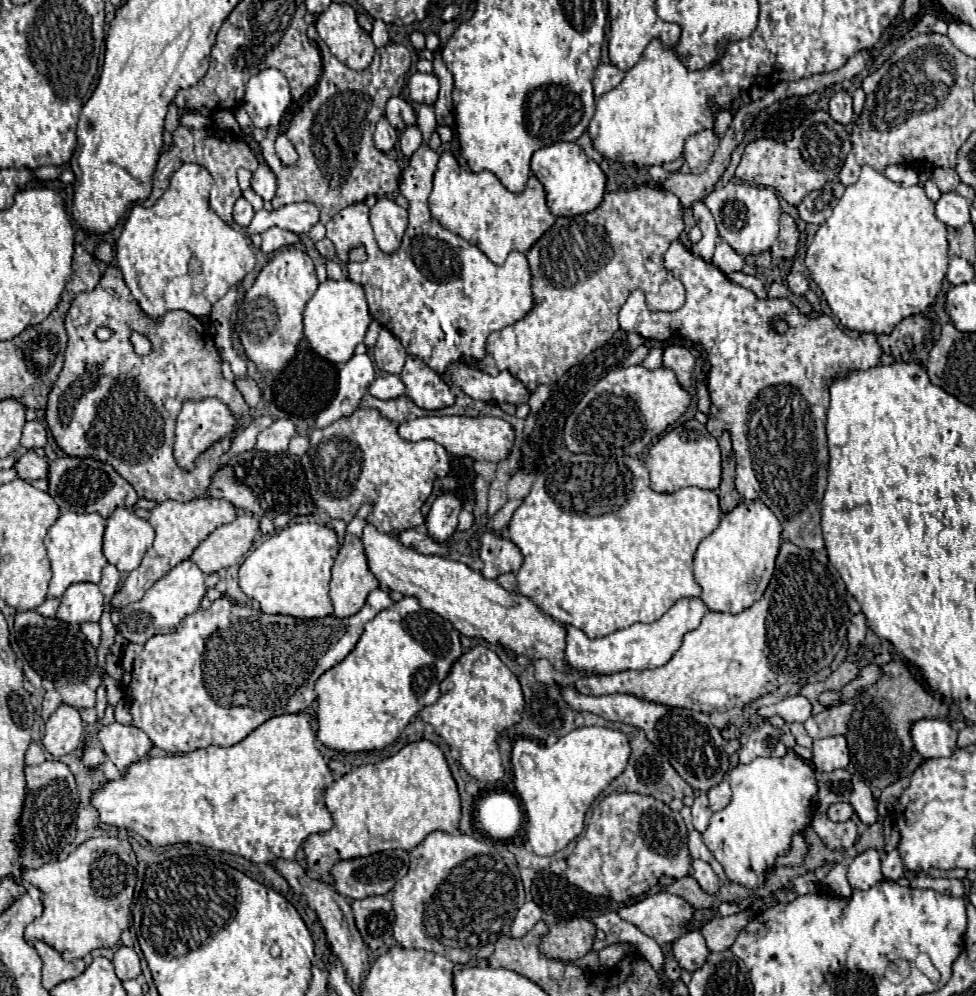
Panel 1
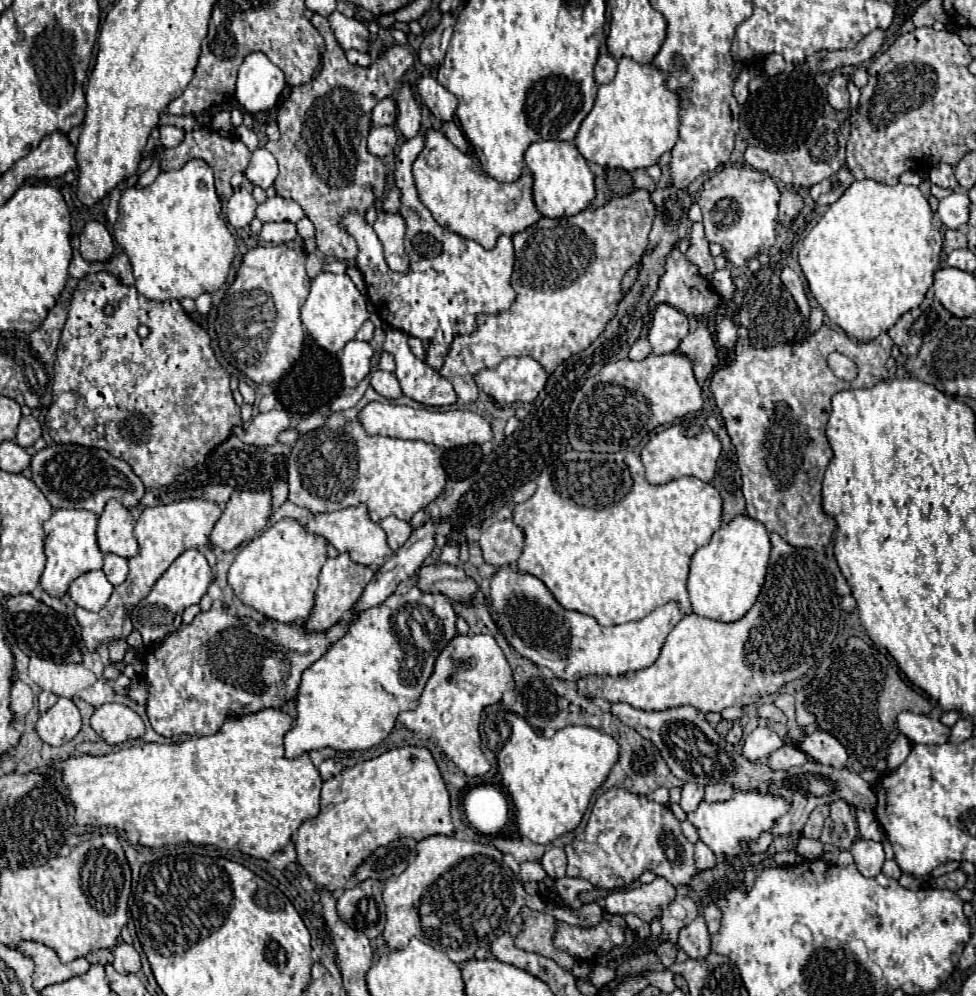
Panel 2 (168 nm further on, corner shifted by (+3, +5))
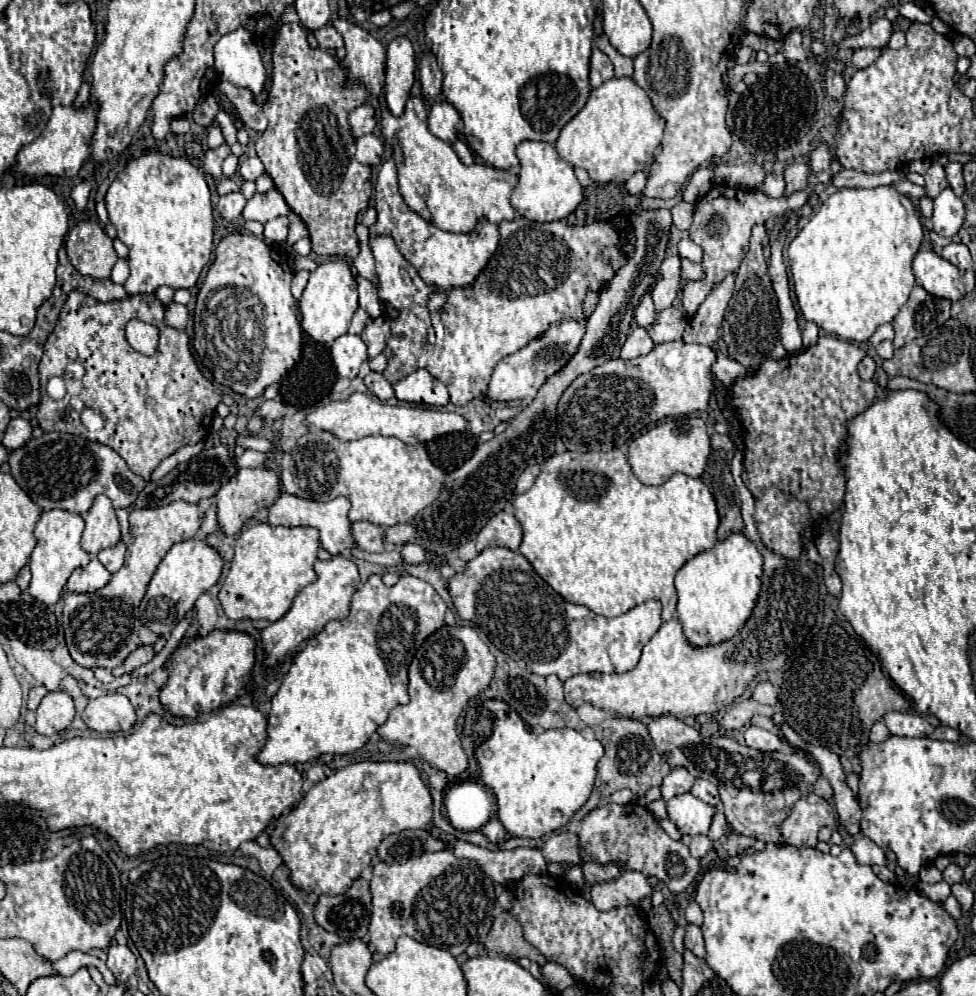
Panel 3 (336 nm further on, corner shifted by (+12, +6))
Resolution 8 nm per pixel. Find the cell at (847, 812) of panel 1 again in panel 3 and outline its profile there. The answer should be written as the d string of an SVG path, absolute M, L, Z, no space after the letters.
M810 794L794 804L790 816L782 822L780 832L792 846L816 846L816 834L822 826L836 826L834 808L820 796Z

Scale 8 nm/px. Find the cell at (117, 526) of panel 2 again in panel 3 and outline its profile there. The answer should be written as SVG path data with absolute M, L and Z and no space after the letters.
M100 494L94 498L84 522L86 530L82 534L82 548L90 556L96 556L100 550L112 548L116 542L120 542L120 524L108 496Z

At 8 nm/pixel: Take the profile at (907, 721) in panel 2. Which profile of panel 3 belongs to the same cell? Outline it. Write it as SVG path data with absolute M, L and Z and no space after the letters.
M888 712L884 722L894 736L930 736L934 730L924 716L914 712Z

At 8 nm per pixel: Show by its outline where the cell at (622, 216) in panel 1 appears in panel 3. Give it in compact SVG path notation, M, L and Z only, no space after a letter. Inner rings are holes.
M616 216L610 220L594 220L592 224L584 226L570 226L566 220L558 222L532 222L526 218L516 218L512 222L502 222L500 224L500 244L488 266L482 270L482 274L476 278L472 288L458 288L448 292L448 302L444 306L444 312L438 314L444 330L436 332L432 314L426 308L428 302L428 292L432 286L426 286L424 280L418 276L418 272L410 266L410 262L398 252L392 236L388 234L374 234L370 236L370 250L376 260L376 274L378 274L378 296L382 302L392 304L394 308L400 310L400 316L392 320L392 338L388 340L386 346L386 356L388 356L388 366L384 370L384 376L388 382L398 382L406 374L426 368L434 378L442 380L448 386L450 392L450 402L454 406L464 406L472 402L476 396L486 392L490 372L494 364L520 350L532 338L540 338L544 330L548 330L550 324L554 322L564 322L568 318L576 318L576 322L586 322L584 314L584 298L588 292L600 292L602 286L614 276L612 266L608 266L608 258L602 256L604 246L616 246L626 254L622 242L620 242L620 232L628 226L626 216ZM402 268L406 268L410 276L410 284L404 282L402 278Z

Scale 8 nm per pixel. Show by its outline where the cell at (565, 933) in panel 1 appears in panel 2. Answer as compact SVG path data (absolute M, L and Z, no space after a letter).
M521 907L519 915L523 917L523 929L515 937L515 945L523 951L531 951L531 953L549 957L559 967L571 971L575 965L575 957L553 947L553 931L557 927L555 917L543 911L533 911L529 907Z

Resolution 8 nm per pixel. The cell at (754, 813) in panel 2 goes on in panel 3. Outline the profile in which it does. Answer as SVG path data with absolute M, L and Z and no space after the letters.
M682 794L674 796L668 802L668 818L676 822L678 830L682 834L708 834L712 818L716 814L714 806L708 806L706 802L700 802L696 796Z

